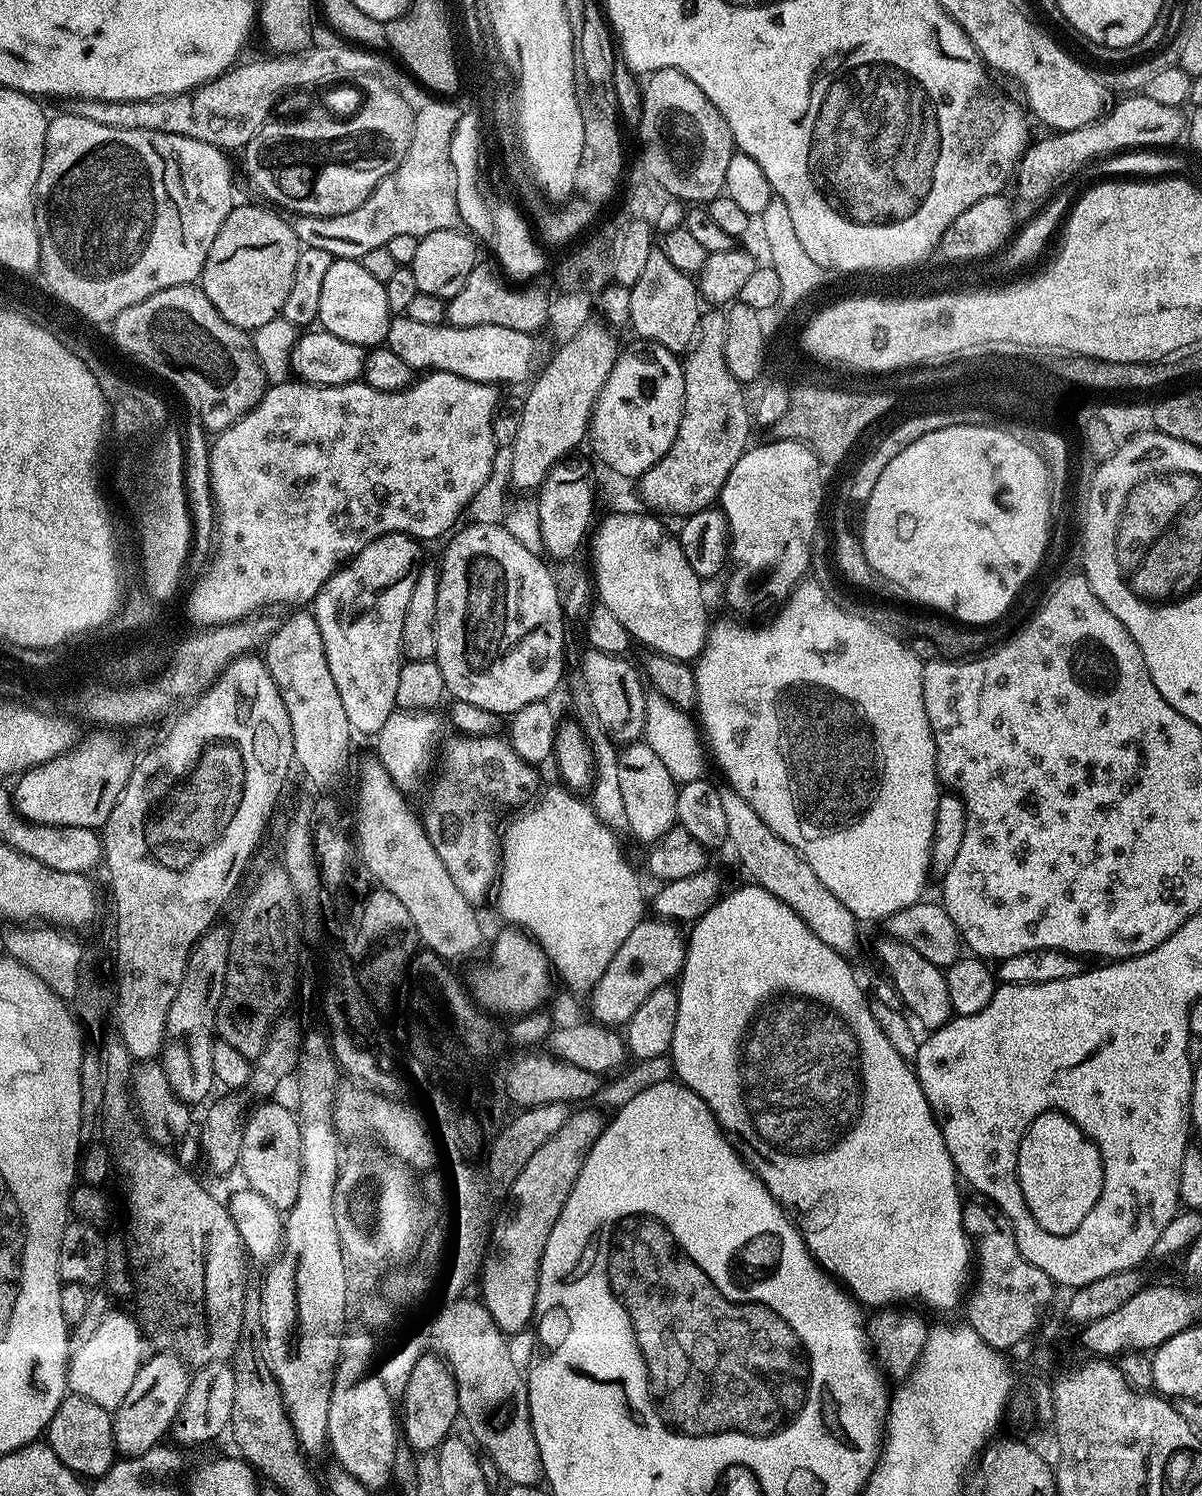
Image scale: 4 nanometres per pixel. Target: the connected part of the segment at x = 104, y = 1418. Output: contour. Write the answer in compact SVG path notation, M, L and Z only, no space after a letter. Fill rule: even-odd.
M71 1394L65 1395L48 1424L46 1442L63 1465L78 1476L90 1480L104 1476L115 1463L118 1454L113 1442L113 1424L109 1409Z

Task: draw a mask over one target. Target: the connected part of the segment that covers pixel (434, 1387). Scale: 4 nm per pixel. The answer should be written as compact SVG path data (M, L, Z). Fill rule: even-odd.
M432 1354L417 1355L414 1362L414 1370L410 1370L410 1382L406 1382L402 1393L402 1399L399 1401L398 1412L402 1417L402 1440L404 1440L413 1453L420 1452L435 1453L440 1447L440 1443L453 1435L452 1428L458 1424L460 1416L460 1407L458 1406L458 1390L452 1377L452 1371L439 1357Z

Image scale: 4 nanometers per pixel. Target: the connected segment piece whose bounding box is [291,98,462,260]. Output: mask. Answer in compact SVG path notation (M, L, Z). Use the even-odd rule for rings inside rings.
M432 98L429 104L415 109L410 146L402 162L390 174L386 174L382 182L378 182L378 186L370 194L370 198L362 202L362 206L337 216L296 216L291 221L294 234L303 247L326 250L326 254L342 260L359 260L360 256L367 254L369 250L385 247L390 238L397 237L398 234L421 237L434 230L461 227L455 194L455 172L450 160L450 140L451 135L454 134L455 124L461 116L462 108L456 104L447 104L444 100L447 99Z

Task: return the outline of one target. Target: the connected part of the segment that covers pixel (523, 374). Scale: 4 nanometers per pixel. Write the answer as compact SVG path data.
M407 314L395 315L387 331L386 346L413 371L433 370L456 374L483 384L527 383L537 371L536 338L533 333L506 326L454 327L447 323L424 325Z

